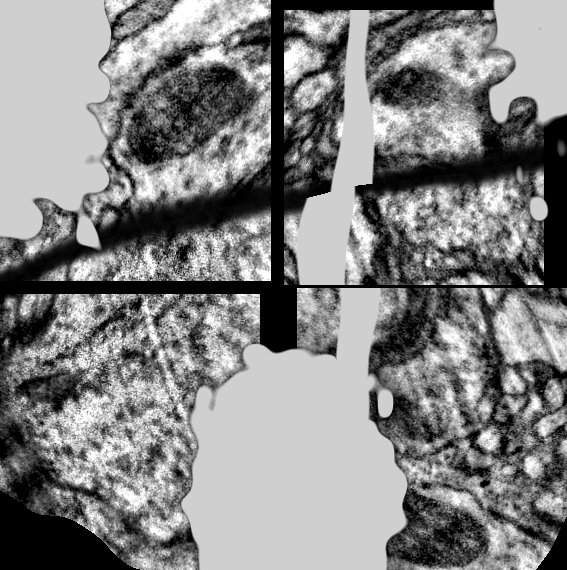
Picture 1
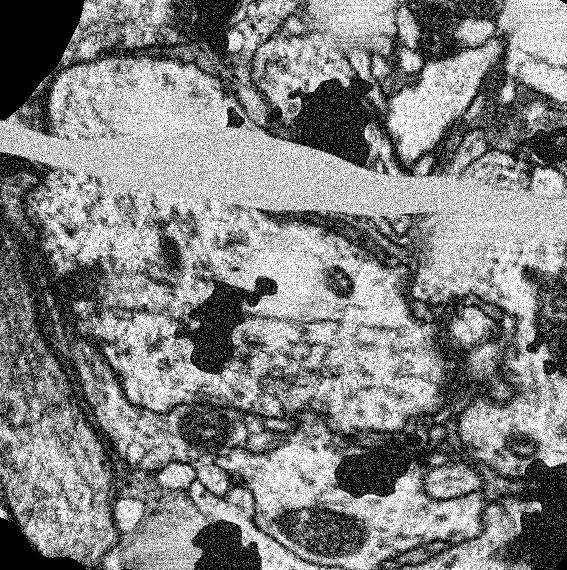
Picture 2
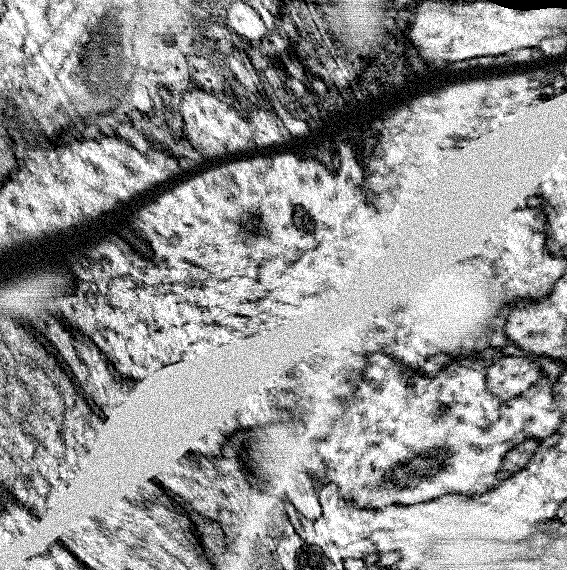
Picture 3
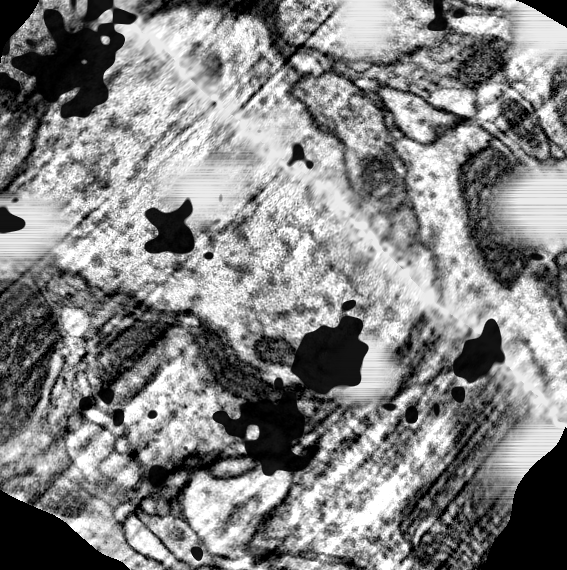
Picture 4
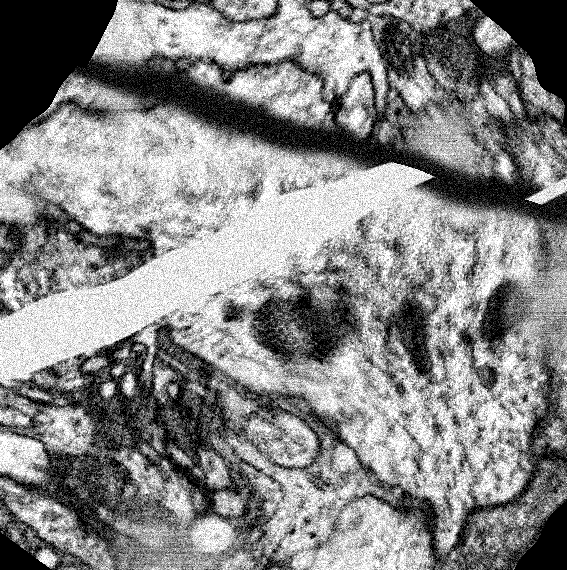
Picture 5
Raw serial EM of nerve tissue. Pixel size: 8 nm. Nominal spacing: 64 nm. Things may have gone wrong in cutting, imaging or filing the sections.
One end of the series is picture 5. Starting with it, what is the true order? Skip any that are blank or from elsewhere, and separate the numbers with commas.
5, 3, 2, 1, 4

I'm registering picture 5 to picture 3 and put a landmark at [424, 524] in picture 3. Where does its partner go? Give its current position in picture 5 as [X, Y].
[263, 37]

